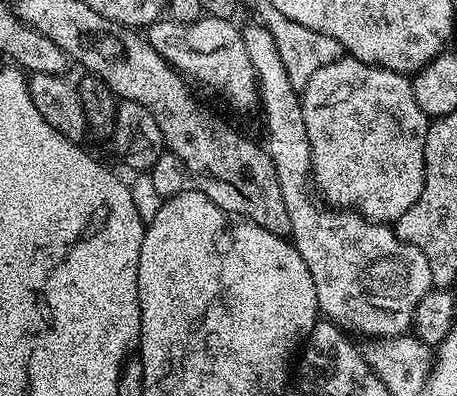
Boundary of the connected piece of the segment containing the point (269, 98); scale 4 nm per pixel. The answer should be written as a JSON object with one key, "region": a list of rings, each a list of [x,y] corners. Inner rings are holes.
{"region":[[[244,25],[241,37],[255,66],[259,108],[265,111],[263,147],[271,162],[275,162],[279,190],[283,190],[287,218],[291,218],[289,236],[303,262],[307,262],[307,270],[311,270],[318,309],[334,324],[354,328],[365,338],[406,335],[413,323],[413,311],[433,288],[427,258],[415,246],[398,238],[388,223],[367,220],[360,212],[330,206],[311,190],[313,151],[307,138],[307,122],[303,122],[299,92],[293,88],[275,40],[264,25]]]}

